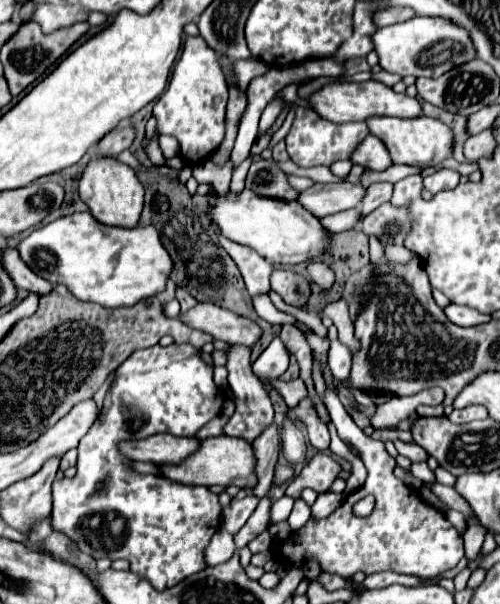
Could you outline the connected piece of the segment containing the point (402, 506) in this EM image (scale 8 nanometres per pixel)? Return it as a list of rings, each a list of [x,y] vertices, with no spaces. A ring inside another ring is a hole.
[[[328,389],[324,391],[324,405],[330,413],[330,419],[338,431],[338,437],[348,445],[354,447],[356,451],[360,451],[360,459],[368,469],[368,477],[366,483],[362,485],[362,489],[358,489],[356,493],[348,495],[344,499],[344,503],[326,519],[314,521],[310,519],[308,525],[304,529],[300,529],[296,535],[292,535],[286,543],[276,543],[276,551],[280,553],[280,557],[286,563],[298,563],[302,561],[302,557],[306,559],[318,559],[322,565],[322,571],[326,573],[336,573],[342,577],[352,577],[356,571],[362,571],[366,575],[378,573],[378,571],[396,571],[396,573],[404,573],[404,575],[414,575],[420,579],[432,579],[436,575],[442,575],[448,569],[454,569],[458,565],[458,561],[464,557],[464,543],[462,543],[462,535],[450,525],[450,521],[446,519],[444,513],[440,513],[438,509],[426,505],[418,491],[414,491],[412,487],[404,485],[400,479],[394,477],[394,469],[392,469],[392,457],[388,455],[388,451],[384,449],[382,441],[376,441],[372,437],[366,437],[362,433],[362,429],[352,421],[352,417],[348,415],[348,411],[342,407],[338,395],[334,391]],[[368,493],[374,495],[376,505],[374,511],[368,517],[358,517],[352,513],[352,507],[356,501],[360,501],[362,497],[366,497]]]

